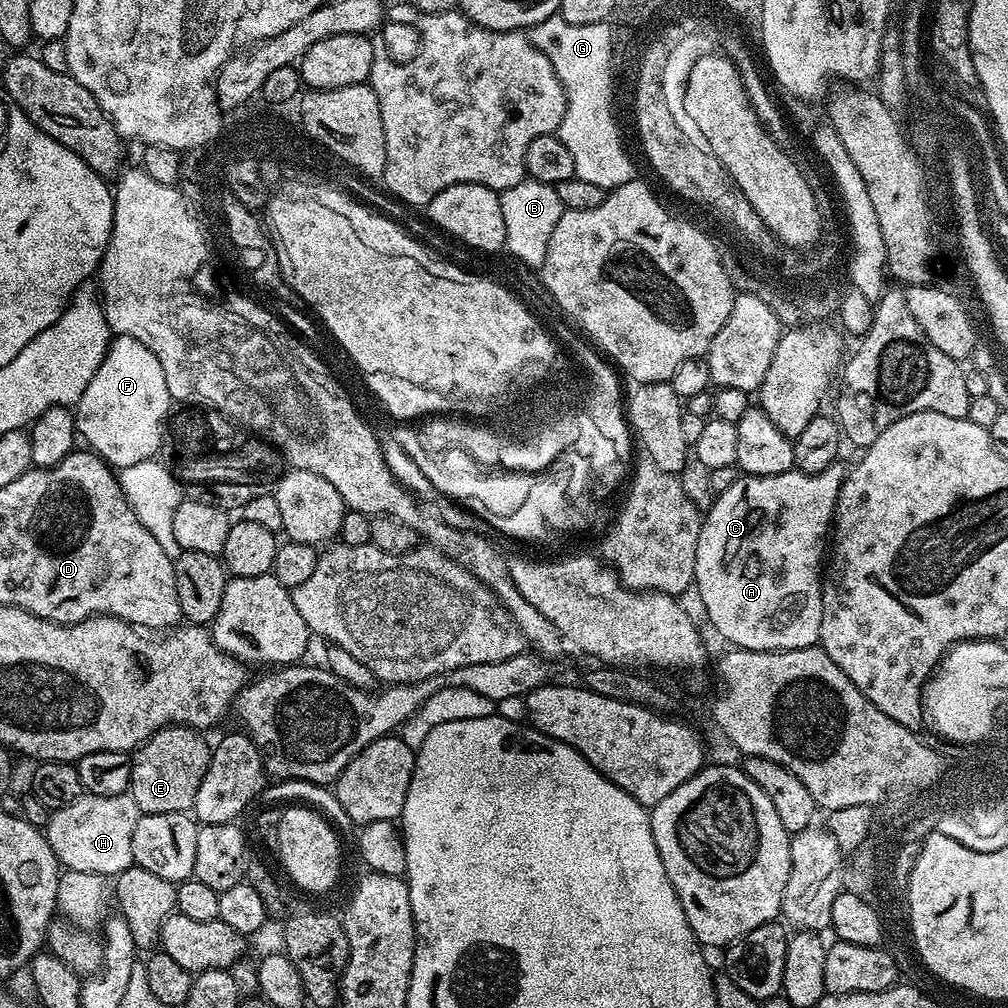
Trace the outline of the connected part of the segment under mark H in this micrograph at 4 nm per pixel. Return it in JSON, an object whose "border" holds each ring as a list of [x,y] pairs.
{"border":[[[131,794],[123,796],[82,795],[70,806],[55,809],[48,817],[46,835],[57,860],[69,872],[89,872],[105,878],[115,878],[119,872],[133,867],[132,847],[134,846],[134,826],[138,826],[142,813]]]}

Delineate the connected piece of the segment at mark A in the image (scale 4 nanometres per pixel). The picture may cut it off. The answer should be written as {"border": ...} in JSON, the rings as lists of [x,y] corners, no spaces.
{"border":[[[837,462],[817,476],[807,476],[804,472],[783,472],[773,476],[745,476],[738,478],[738,486],[748,486],[750,502],[758,512],[766,514],[766,522],[774,522],[774,538],[756,538],[752,542],[750,564],[754,570],[748,570],[744,564],[738,568],[732,566],[724,572],[720,558],[712,550],[708,552],[708,532],[712,522],[702,522],[698,534],[698,554],[696,555],[696,578],[694,586],[706,602],[707,623],[713,624],[726,639],[729,645],[749,652],[789,652],[799,648],[813,647],[820,639],[822,626],[822,561],[826,556],[824,539],[829,539],[830,529],[836,514],[836,499],[840,487],[844,484],[846,468]]]}

